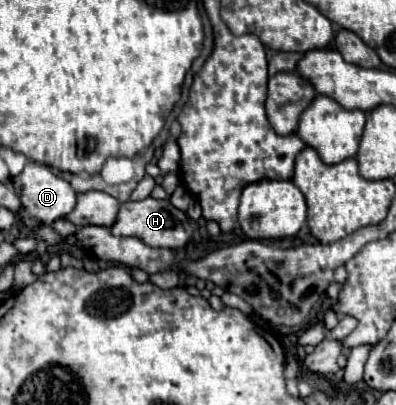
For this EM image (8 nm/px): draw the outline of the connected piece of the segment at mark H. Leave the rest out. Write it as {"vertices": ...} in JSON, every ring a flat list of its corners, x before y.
{"vertices":[[147,197,143,201,127,201,121,203,119,219,111,227,113,235,119,237,137,237,149,247,167,247,167,249,181,249,193,239,193,221,189,221,185,211,179,211,171,205,169,199,157,201,153,197]]}

